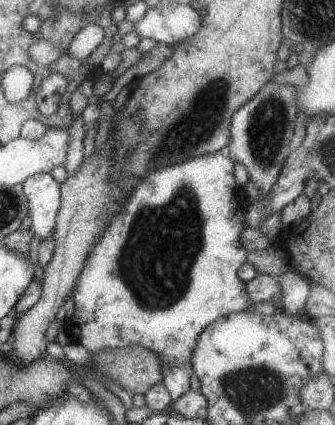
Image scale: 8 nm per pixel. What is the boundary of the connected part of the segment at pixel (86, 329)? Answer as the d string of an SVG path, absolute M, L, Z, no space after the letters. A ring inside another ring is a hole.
M224 147L214 153L166 164L149 171L142 179L139 179L139 182L135 183L136 187L131 189L131 194L125 199L119 212L108 219L107 226L104 226L103 232L99 235L99 240L91 247L84 267L76 280L75 288L72 288L71 291L71 300L74 302L72 315L62 327L68 333L71 343L80 343L92 353L108 348L125 348L130 345L142 346L156 352L163 362L162 382L170 392L173 401L191 389L189 381L194 373L191 361L194 346L197 344L202 330L215 319L223 318L229 313L246 311L246 308L252 305L245 291L245 283L238 275L239 267L246 262L248 255L240 239L245 221L245 211L250 202L244 187L238 185L234 178L235 161L227 153L228 151Z

